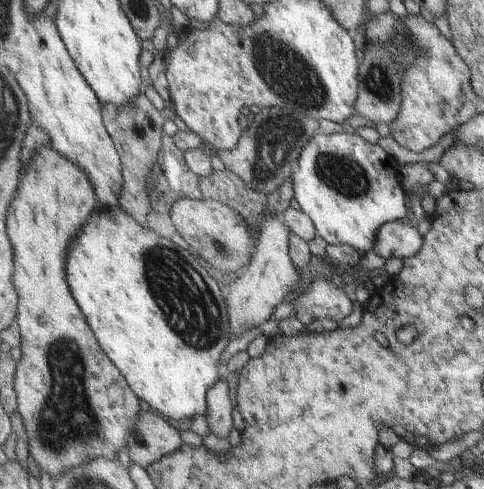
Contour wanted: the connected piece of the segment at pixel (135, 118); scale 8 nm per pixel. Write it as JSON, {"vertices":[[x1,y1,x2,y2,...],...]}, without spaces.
{"vertices":[[139,92,128,108,122,108,121,105,101,103,101,114,105,128,111,136,111,140,116,143,117,150,120,151,120,157,123,162,124,181,117,198,121,210,125,210,129,216,137,219,143,226,148,226,147,216,153,212,149,194,147,194,147,175,153,168,157,159,156,153,160,151,163,133,163,121,165,120,162,112,159,112,147,94]]}

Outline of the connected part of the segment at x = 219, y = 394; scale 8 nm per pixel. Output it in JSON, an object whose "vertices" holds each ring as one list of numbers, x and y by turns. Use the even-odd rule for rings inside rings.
{"vertices":[[221,378,208,390,208,412,205,414,210,430,221,438,227,438,233,428,233,402,227,380]]}

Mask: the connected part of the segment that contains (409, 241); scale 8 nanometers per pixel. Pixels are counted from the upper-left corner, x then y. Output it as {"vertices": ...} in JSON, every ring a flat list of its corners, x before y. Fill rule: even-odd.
{"vertices":[[411,219,393,221,380,226,373,254,387,260,391,256,405,258,415,254,423,246,422,236]]}

